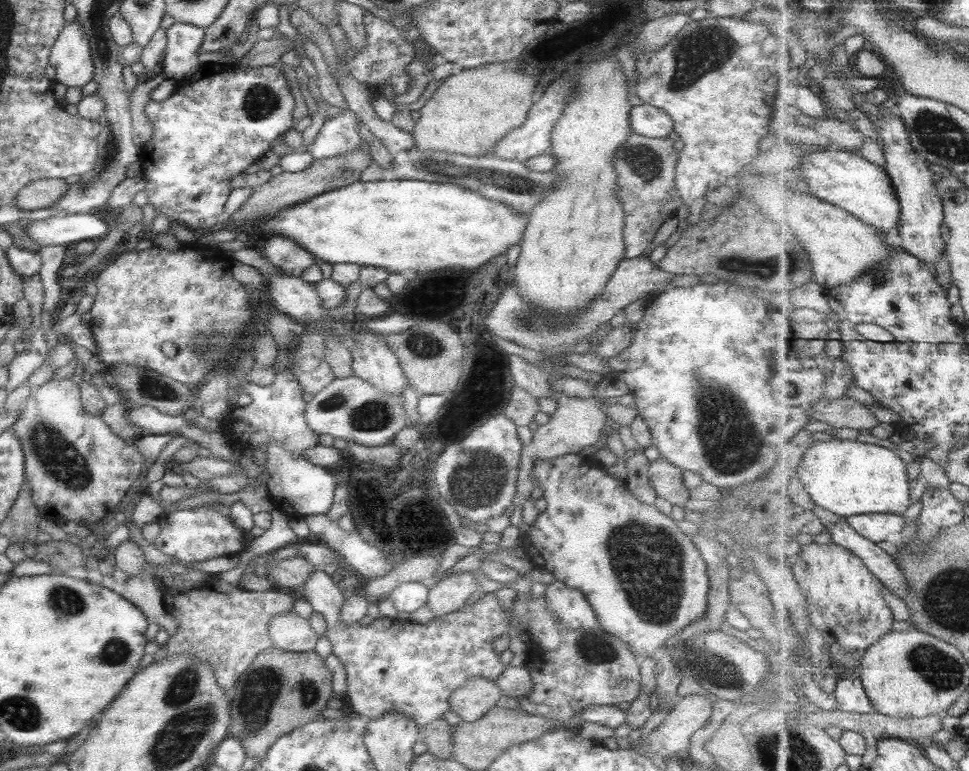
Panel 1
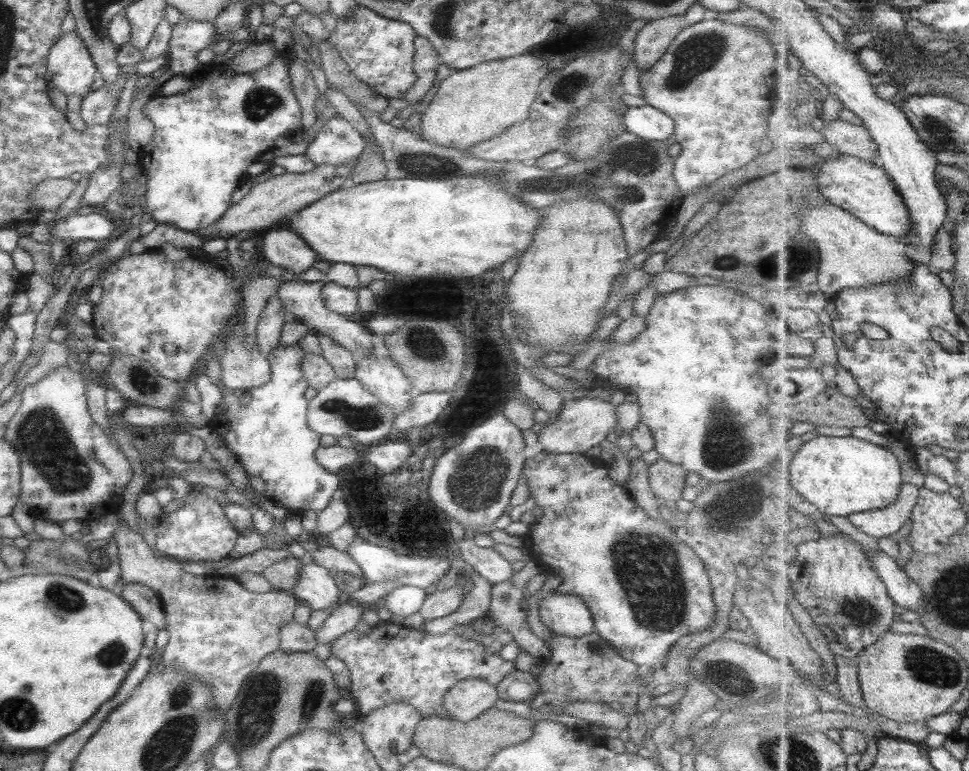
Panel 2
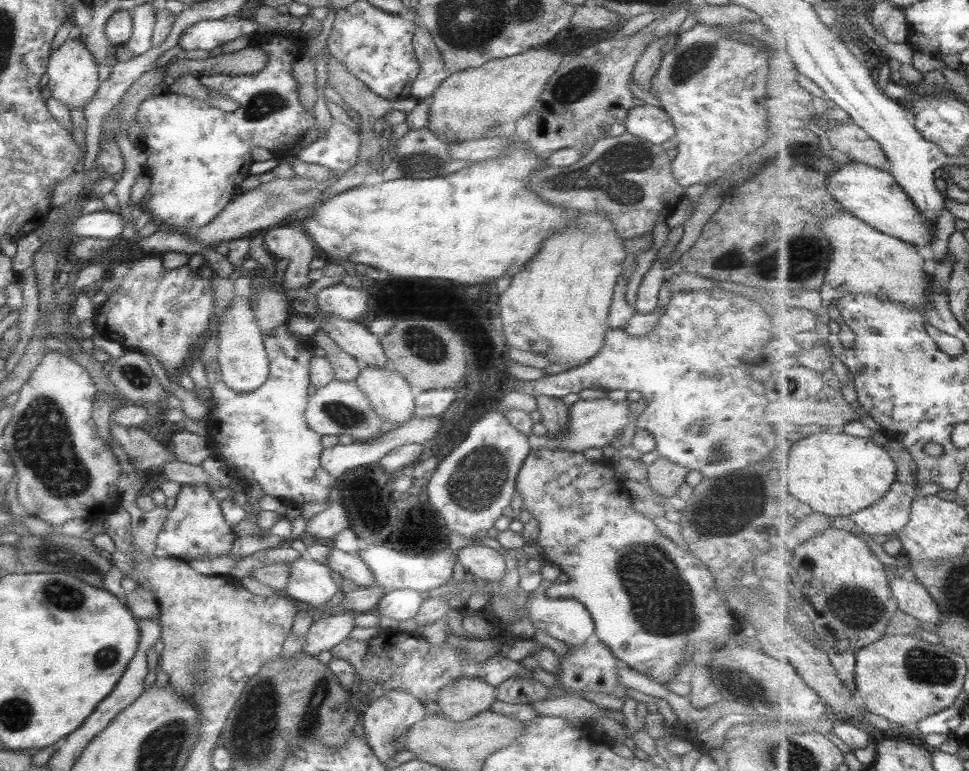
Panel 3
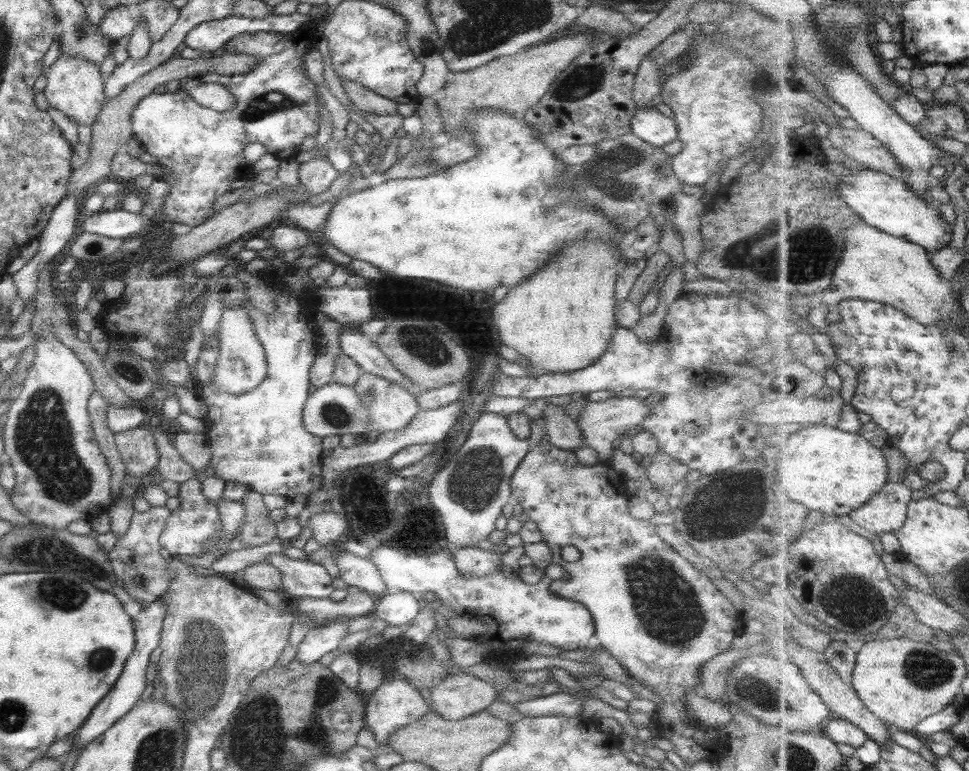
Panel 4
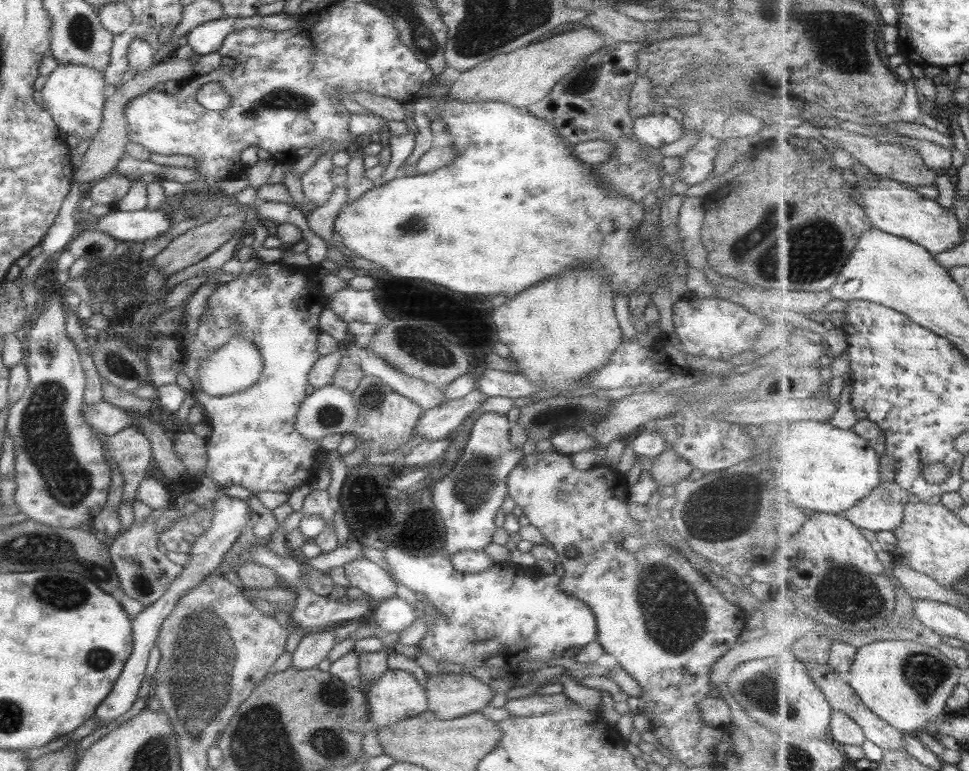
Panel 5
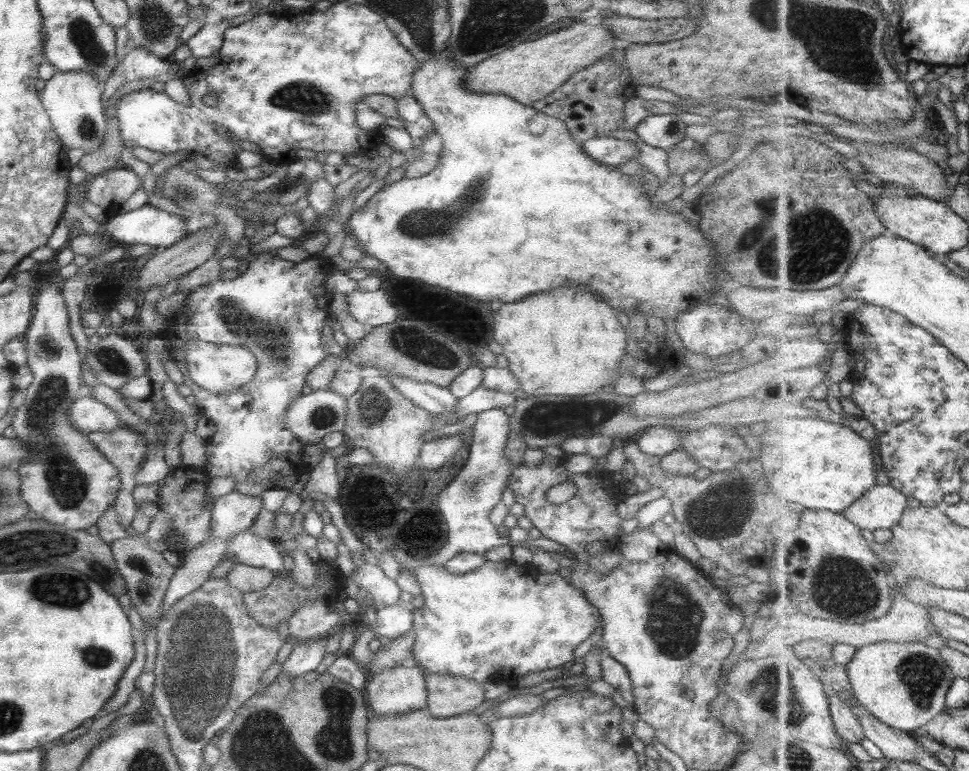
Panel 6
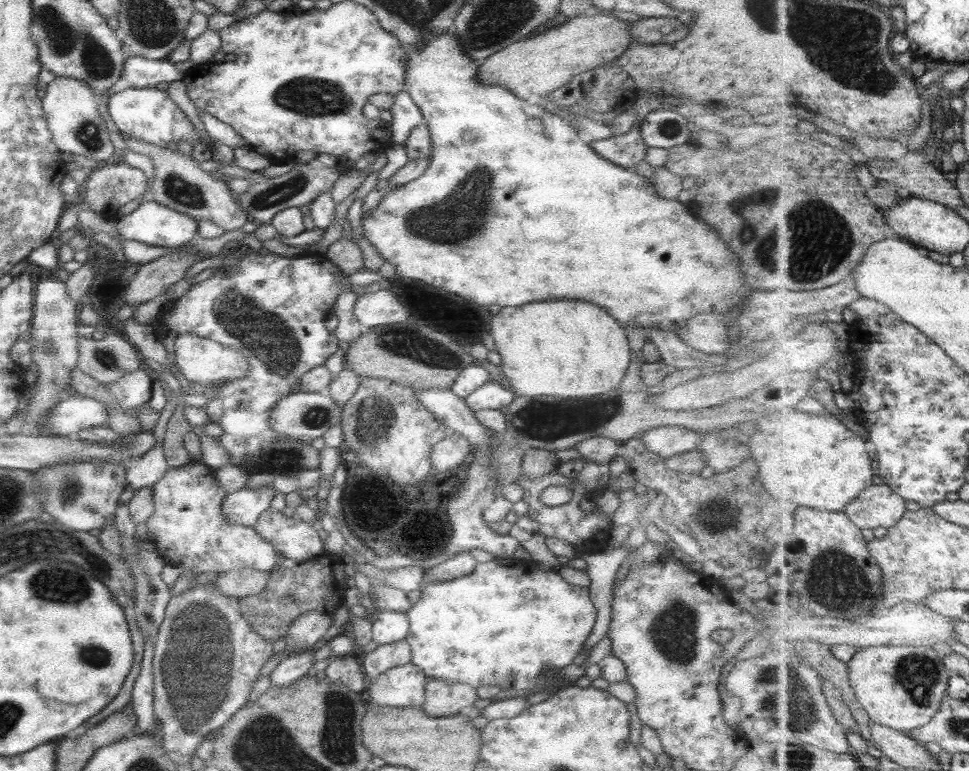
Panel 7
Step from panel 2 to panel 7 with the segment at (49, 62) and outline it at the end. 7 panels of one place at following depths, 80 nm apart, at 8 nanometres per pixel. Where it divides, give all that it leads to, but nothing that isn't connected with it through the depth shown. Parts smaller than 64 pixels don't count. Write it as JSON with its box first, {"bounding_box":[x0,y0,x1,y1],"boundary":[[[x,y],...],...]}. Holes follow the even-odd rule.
{"bounding_box":[43,77,116,160],"boundary":[[[55,77],[43,92],[43,116],[51,140],[59,152],[77,156],[86,156],[93,160],[113,160],[116,151],[108,139],[104,122],[95,109],[94,92],[85,82],[79,79]]]}

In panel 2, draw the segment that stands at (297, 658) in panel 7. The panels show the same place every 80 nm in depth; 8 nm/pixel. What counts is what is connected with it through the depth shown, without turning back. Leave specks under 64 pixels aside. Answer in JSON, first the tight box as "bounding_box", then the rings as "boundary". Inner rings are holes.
{"bounding_box":[314,599,363,644],"boundary":[[[343,599],[331,611],[322,625],[314,630],[316,644],[330,644],[342,634],[353,630],[355,624],[359,622],[363,610],[360,606]]]}

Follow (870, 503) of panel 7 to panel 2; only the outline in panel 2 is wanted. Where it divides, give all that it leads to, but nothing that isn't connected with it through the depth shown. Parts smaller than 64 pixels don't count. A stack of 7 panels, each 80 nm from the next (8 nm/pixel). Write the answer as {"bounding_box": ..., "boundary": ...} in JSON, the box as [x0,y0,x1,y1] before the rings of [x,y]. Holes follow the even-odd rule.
{"bounding_box":[848,483,922,538],"boundary":[[[905,483],[901,487],[899,500],[883,510],[869,510],[869,512],[854,513],[848,516],[849,520],[869,534],[869,538],[887,538],[899,532],[909,519],[912,519],[913,510],[919,502],[922,488]]]}

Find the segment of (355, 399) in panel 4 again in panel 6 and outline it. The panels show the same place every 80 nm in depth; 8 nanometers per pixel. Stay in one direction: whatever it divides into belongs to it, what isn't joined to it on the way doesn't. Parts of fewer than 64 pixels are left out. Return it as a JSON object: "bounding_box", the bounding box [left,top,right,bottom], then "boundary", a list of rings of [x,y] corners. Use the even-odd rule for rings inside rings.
{"bounding_box":[284,388,346,446],"boundary":[[[329,388],[312,390],[294,398],[285,409],[284,427],[303,446],[319,443],[329,432],[341,432],[346,399]]]}

